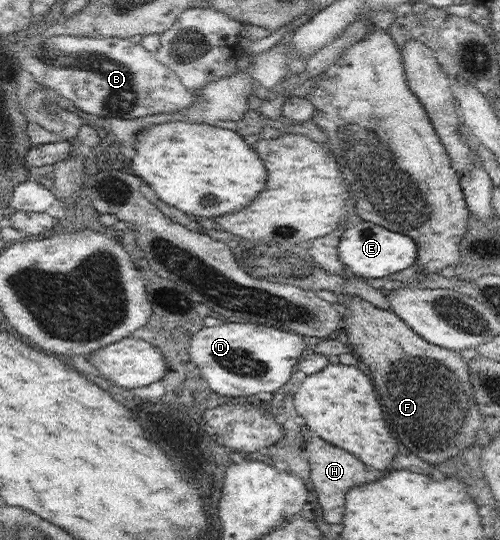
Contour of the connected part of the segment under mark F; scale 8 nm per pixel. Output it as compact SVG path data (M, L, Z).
M338 293L338 297L346 307L342 319L343 323L347 323L344 328L348 343L353 354L371 369L373 381L379 389L379 397L387 413L385 421L389 423L393 437L427 463L440 465L449 459L459 459L464 449L469 449L476 443L477 432L484 429L483 418L474 399L467 360L457 351L429 343L392 310L375 307L361 297L351 297L345 293Z

